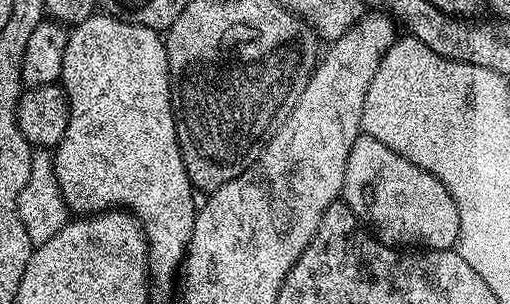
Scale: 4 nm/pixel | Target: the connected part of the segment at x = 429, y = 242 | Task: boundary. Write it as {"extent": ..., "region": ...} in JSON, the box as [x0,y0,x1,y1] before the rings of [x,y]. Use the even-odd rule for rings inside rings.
{"extent":[342,133,460,250],"region":[[[359,133],[356,144],[352,144],[342,198],[355,216],[368,223],[378,241],[388,246],[426,250],[457,247],[460,212],[448,188],[444,188],[436,176],[424,172],[424,168],[404,160],[404,156],[392,152],[392,148],[384,148],[380,140],[368,133]]]}

